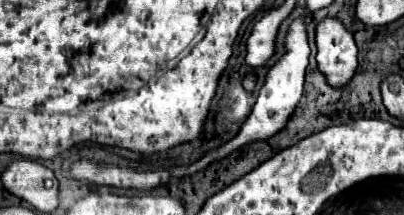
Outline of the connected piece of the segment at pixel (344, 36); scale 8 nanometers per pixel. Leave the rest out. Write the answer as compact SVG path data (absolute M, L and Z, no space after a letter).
M322 19L316 27L318 71L330 87L344 87L352 81L358 67L358 49L352 33L338 19Z

